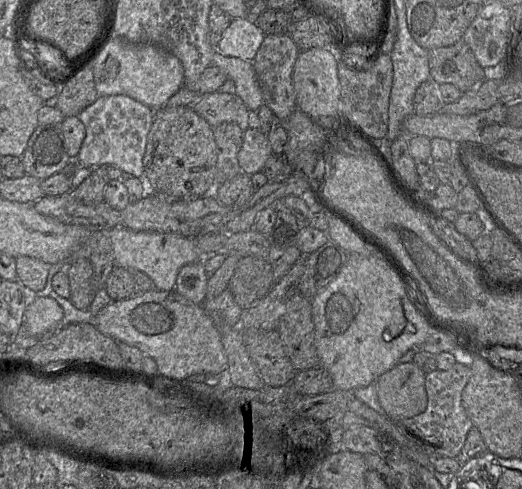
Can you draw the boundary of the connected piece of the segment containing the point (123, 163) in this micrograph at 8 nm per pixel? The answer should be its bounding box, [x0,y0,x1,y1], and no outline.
[76,95,154,178]

